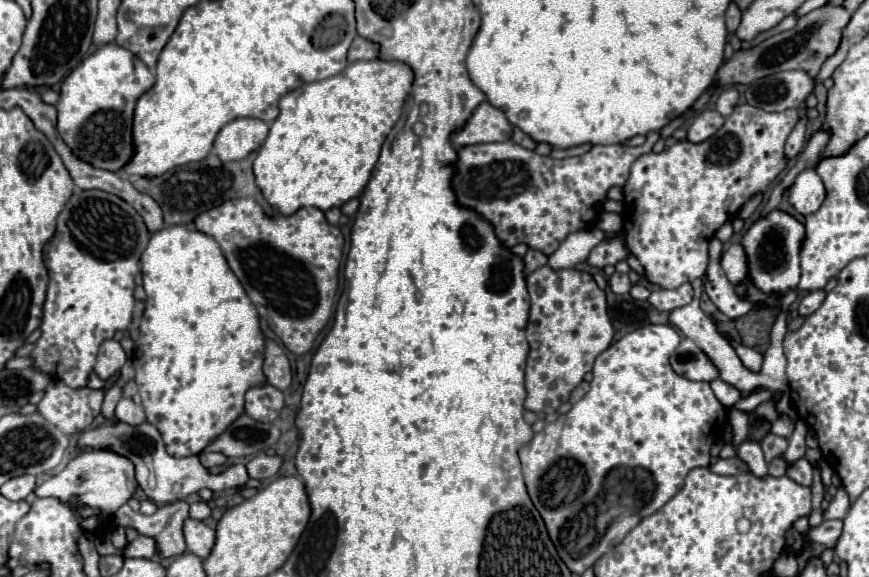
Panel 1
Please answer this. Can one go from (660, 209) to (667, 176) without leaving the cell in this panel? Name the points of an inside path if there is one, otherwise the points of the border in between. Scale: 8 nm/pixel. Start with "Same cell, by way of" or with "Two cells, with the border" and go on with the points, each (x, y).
Same cell, by way of (649, 201), (645, 193)

